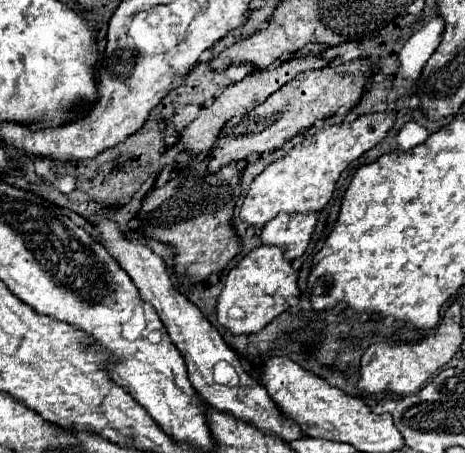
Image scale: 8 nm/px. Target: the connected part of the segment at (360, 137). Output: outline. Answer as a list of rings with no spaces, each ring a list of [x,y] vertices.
[[[364,114],[348,126],[334,124],[318,130],[314,136],[296,144],[286,156],[268,164],[264,172],[254,178],[250,192],[242,204],[240,218],[252,226],[264,226],[280,212],[292,214],[322,210],[330,202],[336,190],[336,182],[348,168],[348,164],[382,142],[394,122],[396,114]]]

